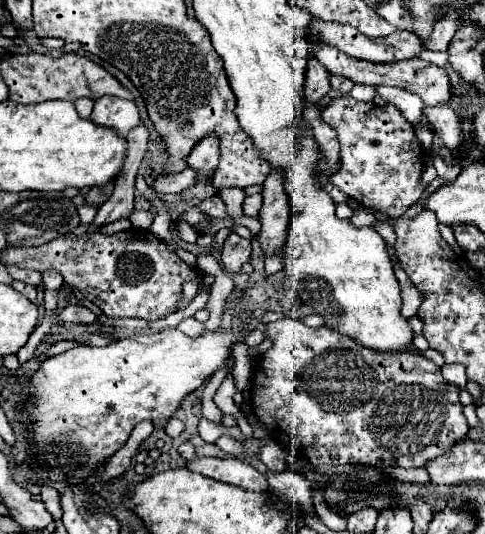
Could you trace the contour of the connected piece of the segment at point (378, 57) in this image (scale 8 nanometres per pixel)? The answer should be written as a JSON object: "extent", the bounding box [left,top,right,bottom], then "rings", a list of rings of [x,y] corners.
{"extent":[308,19,422,63],"rings":[[[312,19],[308,37],[310,37],[310,41],[324,39],[326,45],[334,45],[340,51],[344,51],[346,55],[356,57],[356,59],[364,59],[364,61],[370,61],[370,63],[396,63],[396,61],[404,61],[404,59],[414,59],[422,51],[422,41],[418,41],[418,37],[412,31],[400,31],[398,29],[388,37],[372,39],[372,37],[366,37],[366,35],[358,33],[358,29],[354,29],[350,25],[326,23],[326,21],[320,21],[320,19]]]}

